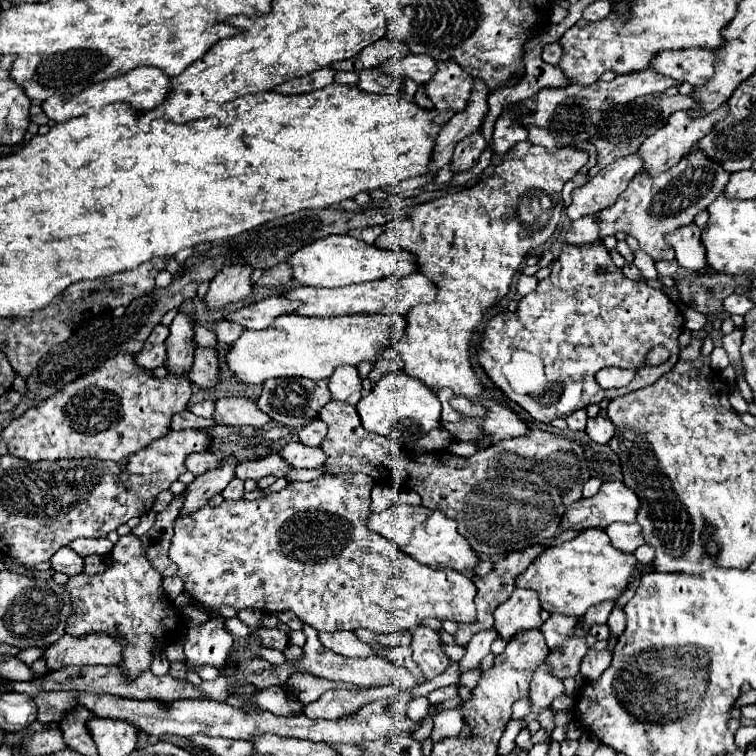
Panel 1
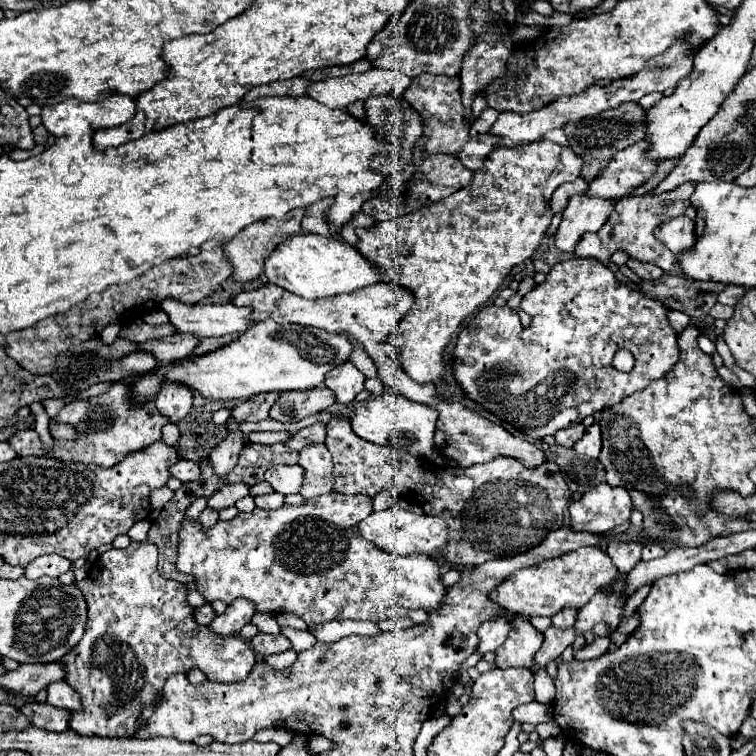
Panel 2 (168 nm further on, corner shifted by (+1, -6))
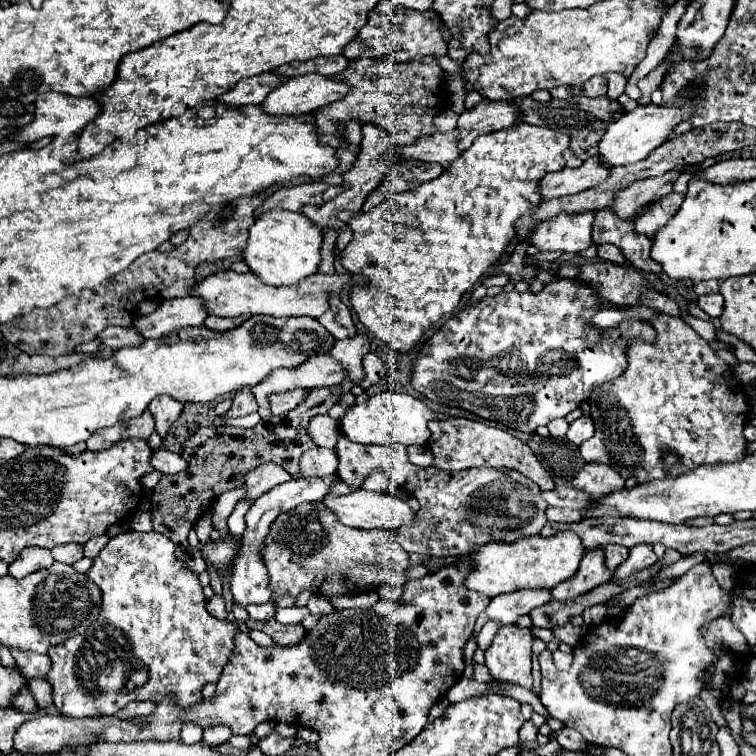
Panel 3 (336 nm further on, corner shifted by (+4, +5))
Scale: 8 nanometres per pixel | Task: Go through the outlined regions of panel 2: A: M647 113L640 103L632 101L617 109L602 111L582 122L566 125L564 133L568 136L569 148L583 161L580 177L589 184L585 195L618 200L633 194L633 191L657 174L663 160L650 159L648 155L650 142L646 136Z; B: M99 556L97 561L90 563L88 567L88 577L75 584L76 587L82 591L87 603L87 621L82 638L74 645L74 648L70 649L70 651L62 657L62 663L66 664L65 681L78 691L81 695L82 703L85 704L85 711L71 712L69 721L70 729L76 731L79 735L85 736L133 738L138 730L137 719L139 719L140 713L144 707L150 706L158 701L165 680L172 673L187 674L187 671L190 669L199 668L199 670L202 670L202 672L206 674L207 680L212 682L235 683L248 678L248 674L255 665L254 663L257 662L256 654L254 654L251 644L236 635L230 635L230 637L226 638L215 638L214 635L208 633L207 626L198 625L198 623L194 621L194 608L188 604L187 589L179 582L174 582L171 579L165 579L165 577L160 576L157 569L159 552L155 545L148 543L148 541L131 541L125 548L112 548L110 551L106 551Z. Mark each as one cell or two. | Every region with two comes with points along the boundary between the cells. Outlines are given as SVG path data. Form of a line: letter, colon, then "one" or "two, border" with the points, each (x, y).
A: two, border (646, 138), (622, 148), (609, 161), (606, 168), (592, 182), (588, 183)
B: one

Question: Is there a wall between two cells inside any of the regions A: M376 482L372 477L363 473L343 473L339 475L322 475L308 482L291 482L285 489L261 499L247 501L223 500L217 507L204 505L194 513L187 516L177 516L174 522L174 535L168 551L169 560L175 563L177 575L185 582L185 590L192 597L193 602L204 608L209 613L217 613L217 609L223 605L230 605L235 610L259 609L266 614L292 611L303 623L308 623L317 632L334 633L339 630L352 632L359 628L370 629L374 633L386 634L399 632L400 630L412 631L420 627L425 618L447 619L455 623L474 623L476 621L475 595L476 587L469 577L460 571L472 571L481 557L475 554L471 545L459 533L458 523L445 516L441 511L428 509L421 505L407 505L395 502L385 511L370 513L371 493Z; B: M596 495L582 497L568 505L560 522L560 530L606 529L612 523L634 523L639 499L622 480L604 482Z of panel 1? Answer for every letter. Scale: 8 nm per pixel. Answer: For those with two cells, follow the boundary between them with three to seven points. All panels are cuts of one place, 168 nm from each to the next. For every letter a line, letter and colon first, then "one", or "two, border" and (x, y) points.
A: two, border (369, 515), (366, 525), (406, 554), (425, 564), (459, 572)
B: one

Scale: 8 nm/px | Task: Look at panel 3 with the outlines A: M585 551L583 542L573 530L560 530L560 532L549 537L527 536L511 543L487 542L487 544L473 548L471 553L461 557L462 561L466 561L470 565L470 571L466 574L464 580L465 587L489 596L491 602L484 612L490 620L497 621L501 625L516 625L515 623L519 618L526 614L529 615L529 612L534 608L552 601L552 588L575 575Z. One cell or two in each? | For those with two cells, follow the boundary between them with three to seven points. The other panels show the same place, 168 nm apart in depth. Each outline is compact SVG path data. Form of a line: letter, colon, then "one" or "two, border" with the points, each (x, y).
A: two, border (551, 590), (547, 587), (525, 587), (495, 595), (491, 599)

